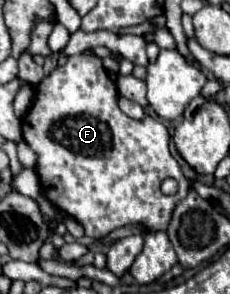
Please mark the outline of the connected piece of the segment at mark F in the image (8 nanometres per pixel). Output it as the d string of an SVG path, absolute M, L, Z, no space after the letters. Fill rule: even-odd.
M84 50L78 56L70 56L66 64L58 66L50 76L46 76L36 88L36 100L30 112L22 118L24 140L38 154L38 178L40 192L58 210L74 216L86 230L86 236L100 240L112 230L128 224L144 224L150 230L166 230L174 214L176 204L186 198L190 184L180 172L178 162L168 150L168 130L156 116L144 116L142 120L128 118L118 106L118 88L92 50ZM164 178L174 178L178 182L178 192L166 196L160 190Z

